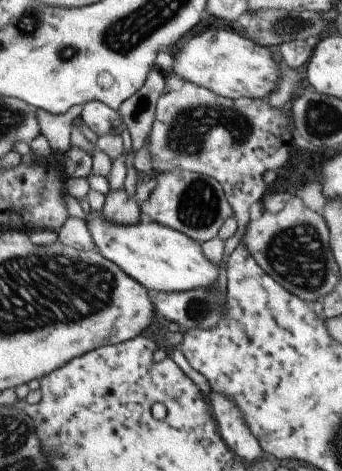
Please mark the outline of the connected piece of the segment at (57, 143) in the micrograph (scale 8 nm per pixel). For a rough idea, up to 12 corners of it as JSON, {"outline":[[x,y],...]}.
{"outline":[[83,105],[65,114],[36,108],[38,123],[52,151],[72,146],[75,120]]}

